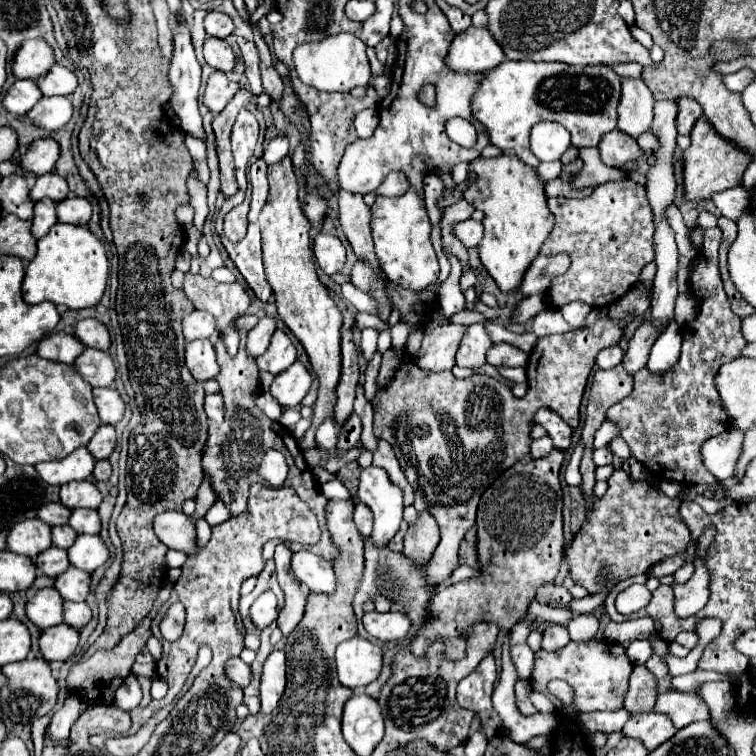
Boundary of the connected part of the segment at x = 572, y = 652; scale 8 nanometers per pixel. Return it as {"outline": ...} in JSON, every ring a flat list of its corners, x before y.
{"outline":[[570,641,564,649,558,651,538,651,532,671,532,689,546,695,556,709,562,707,562,701,548,691,552,679,564,679,574,689,574,707,576,711,618,711,624,707,624,697,628,693,628,677,634,665,626,655,626,649,618,643,606,641]]}

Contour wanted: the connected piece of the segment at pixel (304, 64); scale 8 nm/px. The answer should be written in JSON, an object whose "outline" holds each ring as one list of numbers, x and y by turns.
{"outline":[[352,33,328,35,324,41,298,45,294,49,294,69,304,85,320,91,350,91,354,87,366,87,370,81,366,45]]}

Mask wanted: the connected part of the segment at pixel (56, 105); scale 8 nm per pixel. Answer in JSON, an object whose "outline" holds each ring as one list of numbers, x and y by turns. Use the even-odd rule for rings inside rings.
{"outline":[[42,97,38,101,38,105,34,105,28,111,28,119,36,125,36,127,44,127,44,129,60,129,64,127,70,117,74,113,72,101,68,97]]}

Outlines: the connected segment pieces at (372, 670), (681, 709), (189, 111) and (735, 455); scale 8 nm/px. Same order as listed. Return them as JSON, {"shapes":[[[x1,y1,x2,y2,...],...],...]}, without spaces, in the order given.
{"shapes":[[[352,637,338,645,336,649,336,667,338,679,344,687,358,689,376,681,382,671,384,653,382,649,362,637]],[[674,689,658,695,654,711,666,713,676,729,682,729,694,721,710,719,710,709,700,697,692,693,680,693]],[[184,21,180,23,172,23,172,33,174,33,174,55,172,55,172,65,170,65,170,83,174,87,174,95,170,99,172,103,172,109,176,113,176,117,180,117,180,127,182,131,186,131,188,135,200,139,200,141,206,141,206,133,204,133,204,127,202,127,202,115,198,111,198,89,200,89,200,63,196,61,196,55,194,55,194,47,192,47,192,41,190,41,190,31,186,27]],[[728,427,724,433,710,437,702,445,702,459,706,459,708,469,718,481,724,481,734,475,736,463,742,453,742,443,744,443,744,433,740,429]]]}

